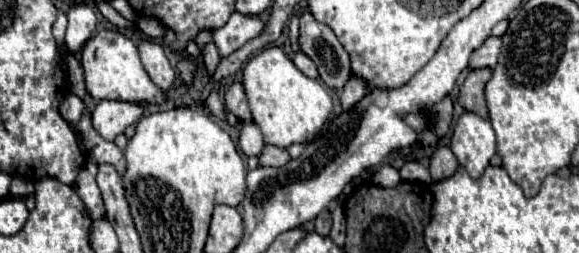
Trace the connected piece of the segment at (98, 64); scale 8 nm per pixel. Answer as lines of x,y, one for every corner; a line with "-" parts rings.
101,30
81,50
81,66
85,70
85,86
95,100
121,100
139,104
163,104
167,92
163,92
145,72
137,46
131,38
117,30

